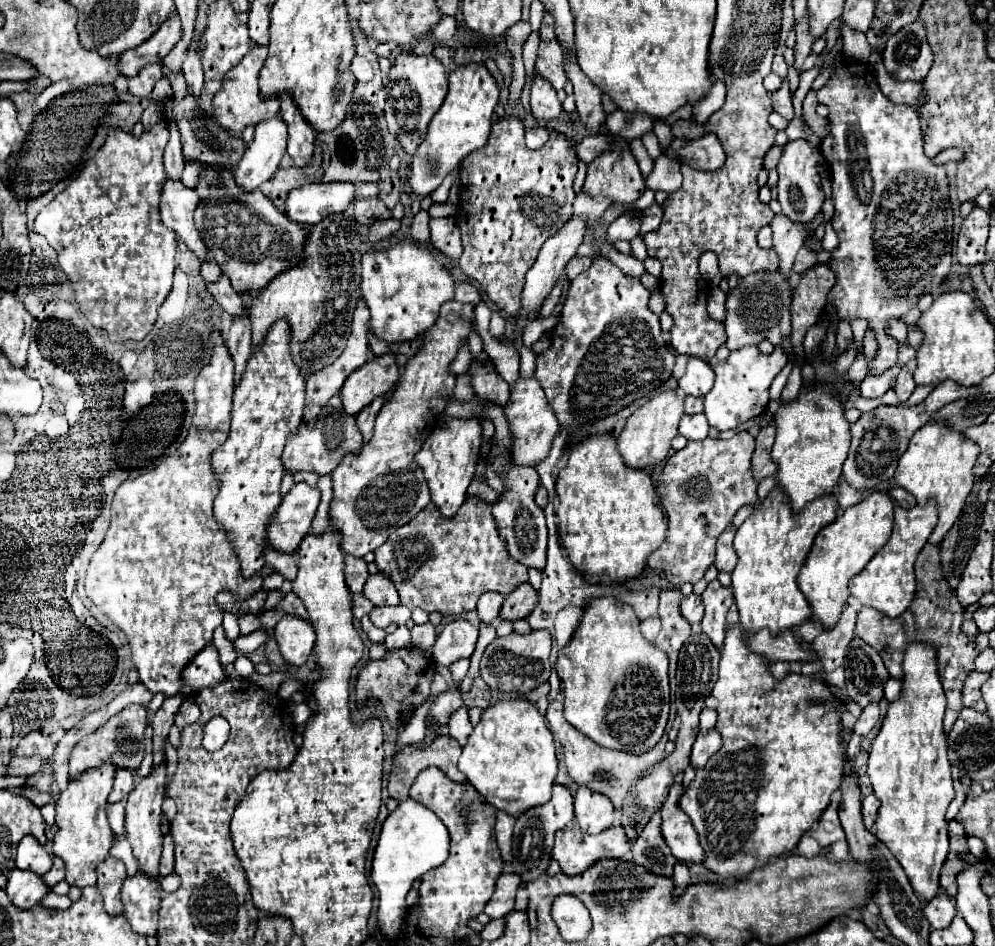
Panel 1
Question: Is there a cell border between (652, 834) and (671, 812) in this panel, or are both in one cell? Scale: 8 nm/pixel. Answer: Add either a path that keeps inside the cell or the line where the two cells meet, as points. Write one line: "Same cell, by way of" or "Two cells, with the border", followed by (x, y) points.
Two cells, with the border (661, 809), (662, 834), (677, 861)

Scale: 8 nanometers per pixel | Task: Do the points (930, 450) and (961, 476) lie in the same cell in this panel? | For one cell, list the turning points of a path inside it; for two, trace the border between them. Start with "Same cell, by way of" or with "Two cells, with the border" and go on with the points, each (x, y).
Same cell, by way of (948, 461)

